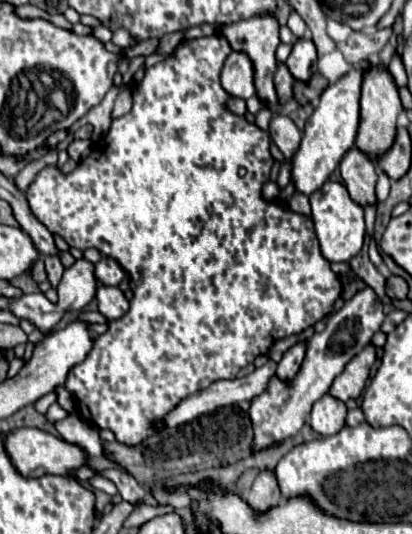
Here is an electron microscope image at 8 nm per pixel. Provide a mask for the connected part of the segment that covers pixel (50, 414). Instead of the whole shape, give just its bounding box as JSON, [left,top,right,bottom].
[44,403,68,425]

